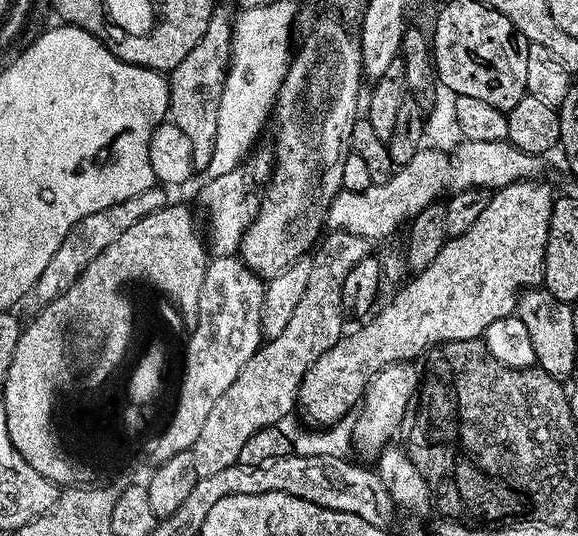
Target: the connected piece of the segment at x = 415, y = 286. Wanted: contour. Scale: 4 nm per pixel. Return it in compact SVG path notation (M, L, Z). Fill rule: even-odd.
M541 178L520 180L496 189L478 220L463 230L463 234L450 236L427 270L416 273L410 284L403 285L390 298L389 305L381 313L378 311L372 318L366 319L362 323L366 324L355 329L350 336L349 333L342 335L335 346L331 346L327 354L321 354L311 370L307 370L297 391L297 402L299 412L313 423L310 425L332 426L346 419L350 415L348 412L352 413L362 403L366 388L375 374L379 374L379 370L398 362L416 361L417 355L420 357L426 349L436 344L484 337L491 322L514 315L521 293L527 288L538 287L544 281L547 234L551 226L554 199L552 186L544 184Z

